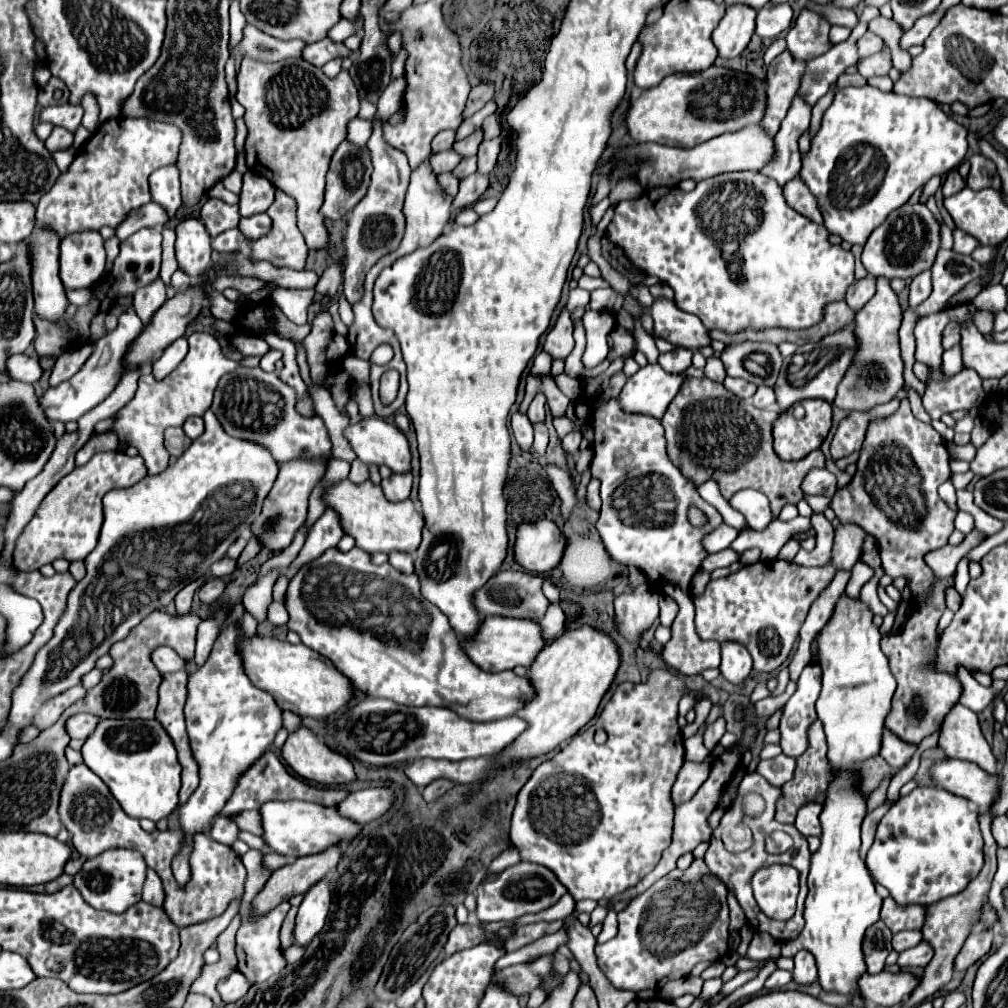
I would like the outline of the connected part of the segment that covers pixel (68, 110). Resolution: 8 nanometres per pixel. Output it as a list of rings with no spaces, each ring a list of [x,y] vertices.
[[[72,104],[50,106],[40,112],[40,122],[50,122],[54,126],[62,126],[70,132],[76,132],[76,128],[82,122],[82,114],[84,114],[82,106],[72,106]]]

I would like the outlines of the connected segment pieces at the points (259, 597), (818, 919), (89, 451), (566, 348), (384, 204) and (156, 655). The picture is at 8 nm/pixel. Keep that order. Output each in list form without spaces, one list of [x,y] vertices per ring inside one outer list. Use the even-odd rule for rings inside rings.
[[[272,570],[268,576],[260,578],[256,586],[248,588],[242,598],[246,610],[256,618],[258,624],[266,622],[266,618],[268,618],[268,606],[272,602],[272,584],[274,584],[276,576],[278,576],[278,570]]]
[[[846,596],[840,598],[840,602],[834,608],[832,618],[828,624],[820,630],[818,646],[820,646],[820,666],[822,666],[822,692],[816,702],[818,720],[824,724],[824,732],[828,738],[828,762],[832,764],[834,778],[826,790],[826,800],[822,804],[820,822],[822,822],[822,834],[820,834],[820,848],[812,854],[810,860],[810,874],[808,874],[808,896],[806,896],[806,908],[804,908],[804,920],[806,926],[800,934],[800,938],[782,944],[782,956],[794,956],[798,950],[810,950],[818,964],[818,982],[824,990],[834,990],[846,996],[856,998],[856,978],[866,970],[864,956],[862,956],[862,938],[866,928],[880,920],[880,906],[882,898],[874,890],[874,880],[860,858],[860,826],[866,816],[866,796],[860,788],[862,772],[858,768],[860,762],[866,762],[880,754],[882,748],[882,734],[884,734],[884,722],[890,714],[892,696],[896,690],[896,680],[888,668],[888,658],[880,650],[880,638],[882,634],[872,624],[872,612],[868,606],[858,598],[850,600]]]
[[[98,434],[96,438],[90,438],[76,454],[76,466],[84,466],[98,452],[116,452],[116,450],[118,450],[118,442],[116,438],[112,438],[112,434]]]
[[[564,308],[562,314],[558,316],[554,328],[548,332],[546,336],[546,342],[544,342],[544,350],[556,358],[556,360],[566,360],[568,354],[574,350],[574,338],[572,338],[572,320],[570,320],[570,314],[568,310]]]
[[[380,122],[374,124],[374,132],[368,140],[368,150],[372,156],[374,172],[372,182],[366,192],[366,196],[358,202],[358,206],[352,210],[352,216],[348,220],[348,228],[344,234],[344,246],[346,246],[346,270],[344,270],[344,294],[350,304],[360,302],[364,294],[364,278],[366,272],[388,252],[394,252],[400,246],[400,240],[404,238],[404,196],[410,184],[410,166],[406,160],[406,154],[400,150],[394,150],[382,140]]]
[[[158,646],[158,648],[152,652],[152,662],[154,662],[156,668],[160,670],[160,674],[170,674],[170,672],[186,670],[186,674],[190,676],[190,674],[194,674],[196,670],[200,670],[198,664],[180,658],[172,648],[166,648],[166,646]]]

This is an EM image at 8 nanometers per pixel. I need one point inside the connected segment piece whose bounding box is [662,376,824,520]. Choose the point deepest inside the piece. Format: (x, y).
(711, 433)

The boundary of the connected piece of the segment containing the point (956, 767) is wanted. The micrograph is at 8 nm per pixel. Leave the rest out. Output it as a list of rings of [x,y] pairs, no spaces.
[[[948,758],[932,768],[932,776],[938,788],[974,802],[980,810],[992,806],[992,802],[996,802],[996,796],[1000,794],[1002,774],[990,774],[974,762]]]

